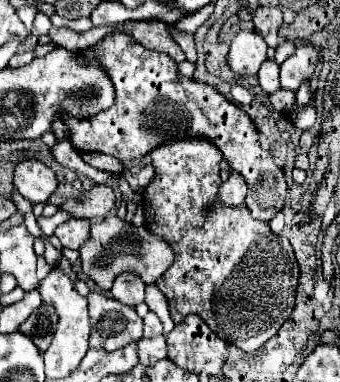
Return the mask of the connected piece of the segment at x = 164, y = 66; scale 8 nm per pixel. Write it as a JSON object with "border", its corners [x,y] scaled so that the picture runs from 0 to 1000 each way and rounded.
{"border":[[[379,89],[309,94],[279,115],[279,126],[250,131],[250,152],[291,157],[315,199],[326,199],[338,267],[326,283],[268,304],[262,314],[221,314],[197,298],[179,304],[203,330],[203,366],[221,393],[244,403],[321,403],[368,424],[415,414],[456,393],[456,382],[503,366],[603,361],[650,393],[679,445],[721,466],[732,487],[721,534],[756,576],[791,581],[832,545],[844,508],[832,445],[809,429],[803,408],[768,387],[744,314],[709,283],[656,257],[626,225],[532,199],[503,147],[421,126]]]}

